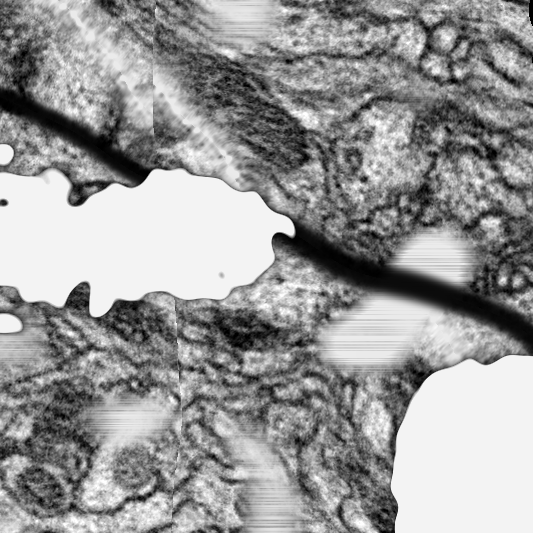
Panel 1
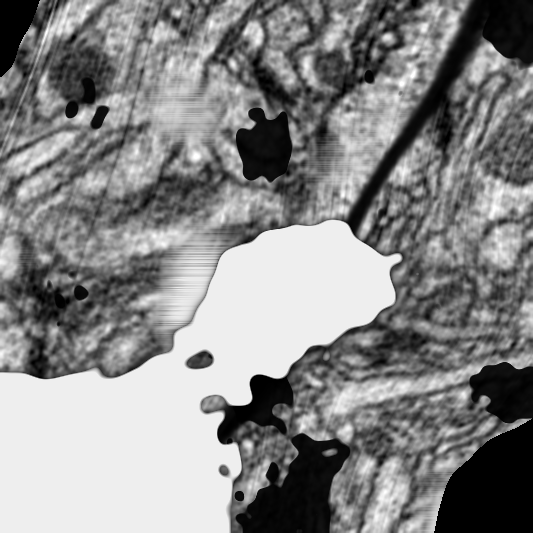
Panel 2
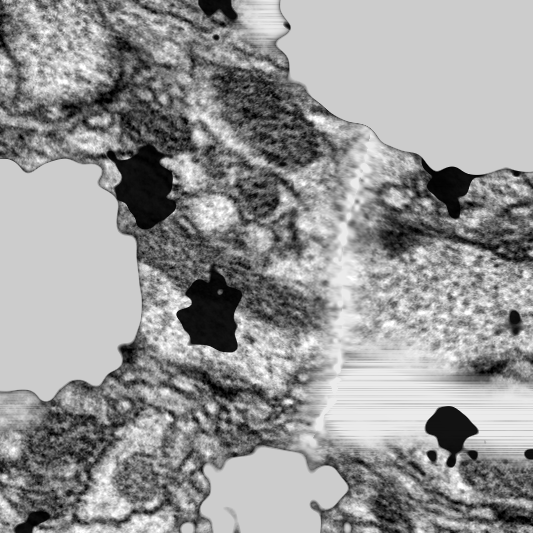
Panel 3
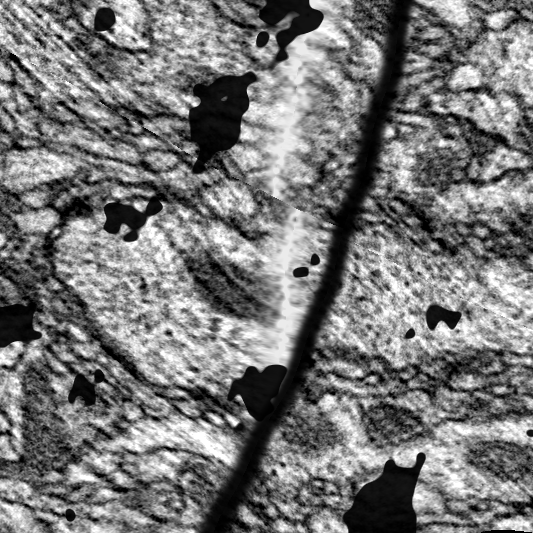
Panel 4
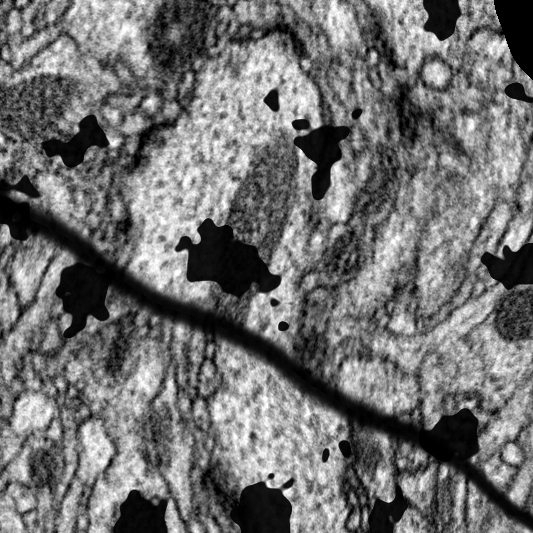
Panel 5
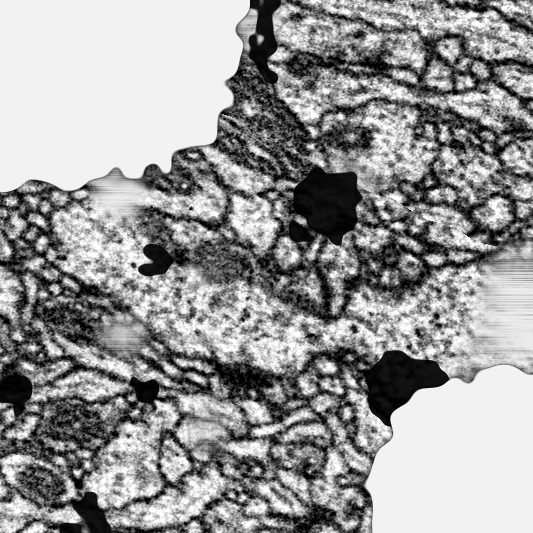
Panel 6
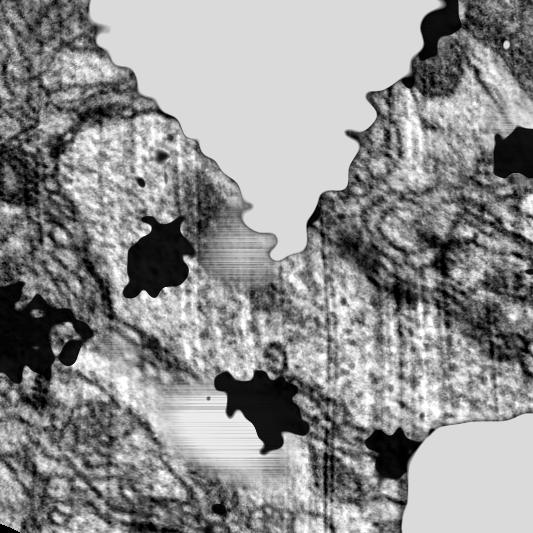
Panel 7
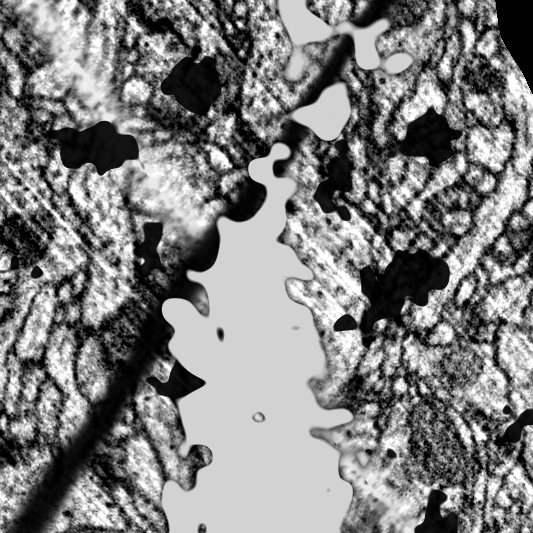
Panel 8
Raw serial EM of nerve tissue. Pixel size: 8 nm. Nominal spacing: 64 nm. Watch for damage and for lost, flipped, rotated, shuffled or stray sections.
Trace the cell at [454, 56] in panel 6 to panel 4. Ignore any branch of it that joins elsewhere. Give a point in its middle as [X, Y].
[414, 64]

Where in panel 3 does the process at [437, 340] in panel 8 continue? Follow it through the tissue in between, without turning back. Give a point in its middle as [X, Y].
[176, 438]

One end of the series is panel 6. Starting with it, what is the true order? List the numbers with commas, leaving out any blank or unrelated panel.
6, 1, 3, 8, 2, 5, 7, 4

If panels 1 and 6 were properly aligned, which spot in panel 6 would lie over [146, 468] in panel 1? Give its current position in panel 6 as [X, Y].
[152, 473]

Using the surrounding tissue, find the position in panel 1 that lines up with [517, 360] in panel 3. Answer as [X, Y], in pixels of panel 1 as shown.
[512, 349]

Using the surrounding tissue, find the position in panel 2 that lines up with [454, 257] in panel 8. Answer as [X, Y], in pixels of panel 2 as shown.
[410, 378]

